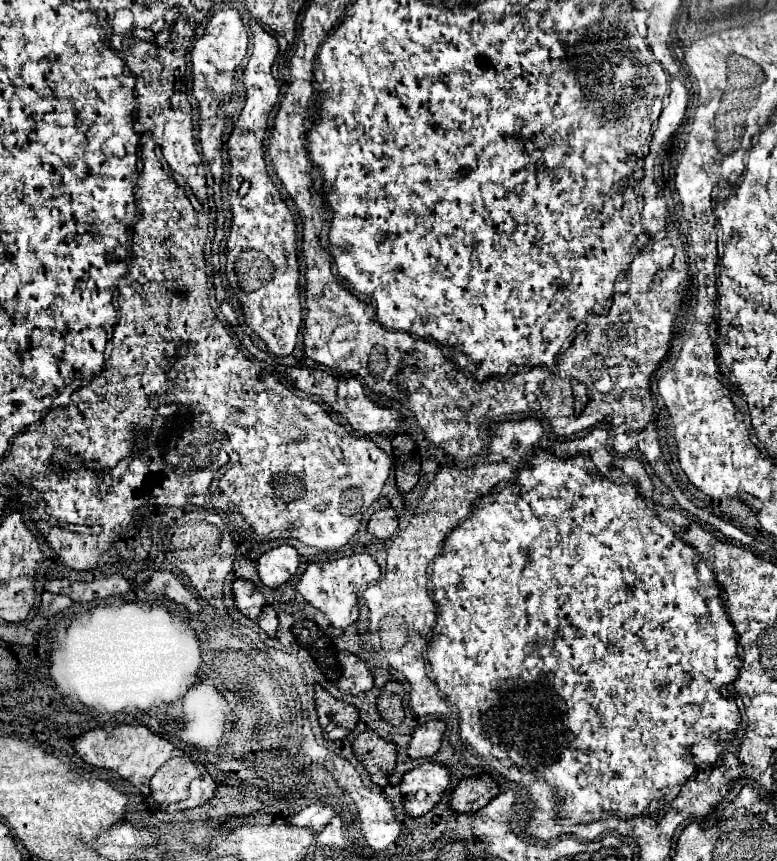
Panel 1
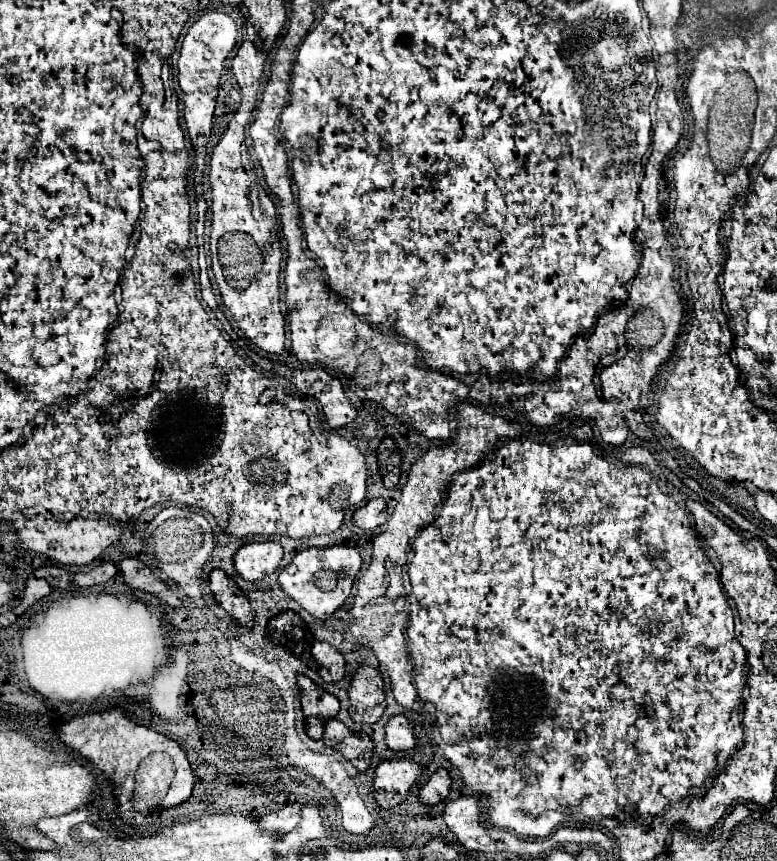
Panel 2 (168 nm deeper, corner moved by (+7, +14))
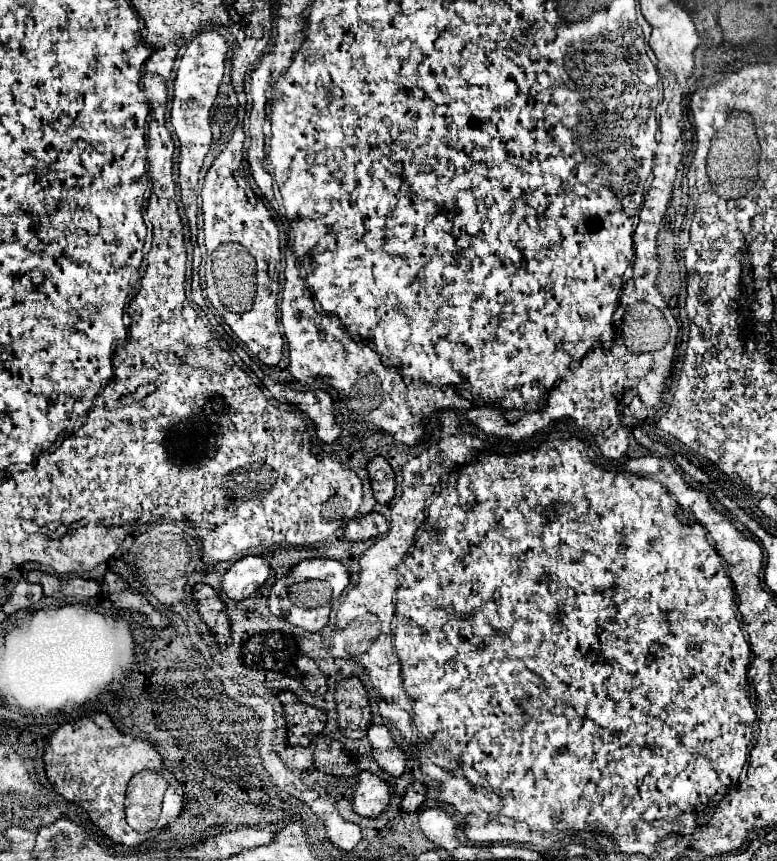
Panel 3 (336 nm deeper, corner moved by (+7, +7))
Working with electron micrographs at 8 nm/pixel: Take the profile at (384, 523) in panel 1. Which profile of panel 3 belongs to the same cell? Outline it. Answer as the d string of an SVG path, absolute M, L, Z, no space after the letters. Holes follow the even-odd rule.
M367 513L359 519L349 521L349 525L345 527L345 539L349 541L365 541L377 535L383 535L389 529L389 523L383 515L379 513Z

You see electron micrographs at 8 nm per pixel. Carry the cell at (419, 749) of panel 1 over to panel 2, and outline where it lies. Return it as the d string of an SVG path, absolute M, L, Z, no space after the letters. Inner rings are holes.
M393 716L385 728L385 742L395 752L411 750L417 744L413 724L405 716Z

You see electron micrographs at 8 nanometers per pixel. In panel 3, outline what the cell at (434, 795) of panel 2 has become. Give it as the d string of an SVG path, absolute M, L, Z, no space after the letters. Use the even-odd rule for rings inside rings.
M411 783L407 789L405 789L405 795L403 795L403 799L401 799L401 803L399 803L399 809L401 811L417 811L417 807L421 805L425 801L425 785L421 785L421 783Z

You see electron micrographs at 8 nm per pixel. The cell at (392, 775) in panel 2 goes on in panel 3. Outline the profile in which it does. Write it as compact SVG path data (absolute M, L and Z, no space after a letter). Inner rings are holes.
M369 771L357 775L353 793L353 811L363 817L377 817L389 803L389 785Z

